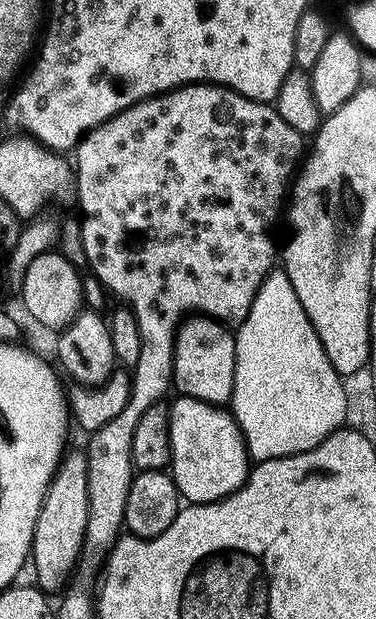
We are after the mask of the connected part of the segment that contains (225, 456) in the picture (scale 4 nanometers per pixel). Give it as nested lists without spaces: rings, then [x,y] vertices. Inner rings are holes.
[[[182,394],[174,397],[176,400],[169,404],[171,413],[171,421],[169,422],[169,438],[171,439],[171,463],[169,465],[169,473],[175,482],[176,490],[180,497],[187,504],[208,504],[214,500],[225,498],[229,494],[233,494],[247,480],[249,471],[249,457],[247,455],[247,443],[243,441],[243,432],[239,429],[239,423],[236,422],[234,415],[230,411],[224,410],[222,407],[214,404],[207,404],[204,400],[198,400],[192,396],[184,396]]]

